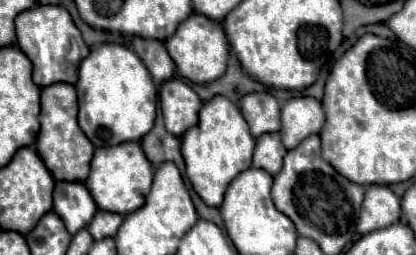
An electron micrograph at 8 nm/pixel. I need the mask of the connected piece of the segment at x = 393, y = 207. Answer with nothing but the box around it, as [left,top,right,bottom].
[356,186,400,234]

